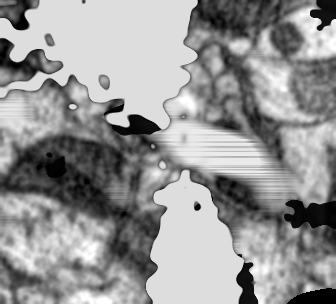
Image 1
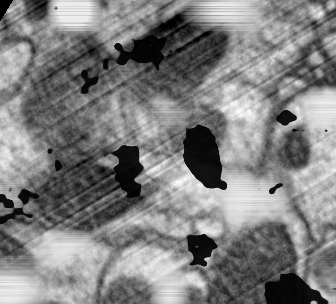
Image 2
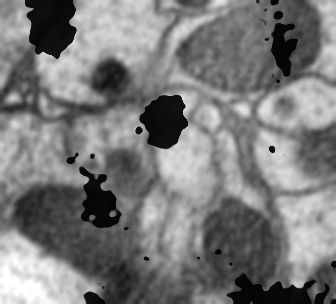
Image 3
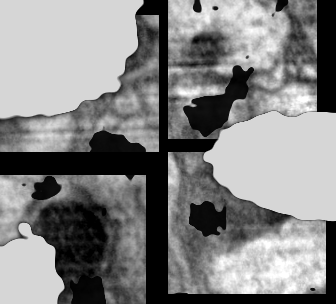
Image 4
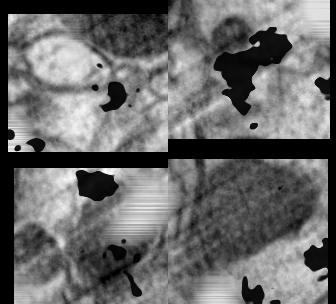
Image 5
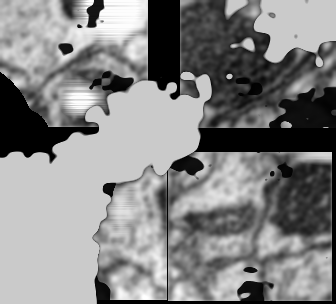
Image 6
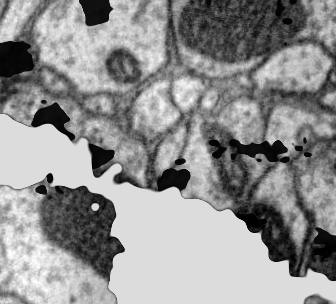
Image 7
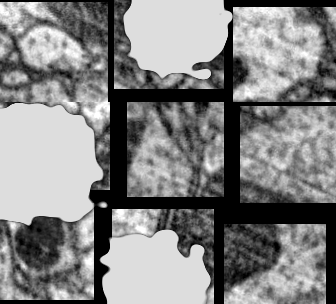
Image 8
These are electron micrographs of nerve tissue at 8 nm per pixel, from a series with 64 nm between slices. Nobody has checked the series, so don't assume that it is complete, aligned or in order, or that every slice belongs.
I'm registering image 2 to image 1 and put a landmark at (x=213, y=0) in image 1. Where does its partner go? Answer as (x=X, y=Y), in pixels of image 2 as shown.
(x=259, y=258)

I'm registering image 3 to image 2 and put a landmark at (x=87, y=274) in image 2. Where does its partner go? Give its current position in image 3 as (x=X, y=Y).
(x=307, y=206)

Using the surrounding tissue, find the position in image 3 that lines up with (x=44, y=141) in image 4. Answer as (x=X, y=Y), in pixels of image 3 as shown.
(x=285, y=160)

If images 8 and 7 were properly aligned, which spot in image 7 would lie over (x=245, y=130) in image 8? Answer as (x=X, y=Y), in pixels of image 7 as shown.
(x=113, y=125)

